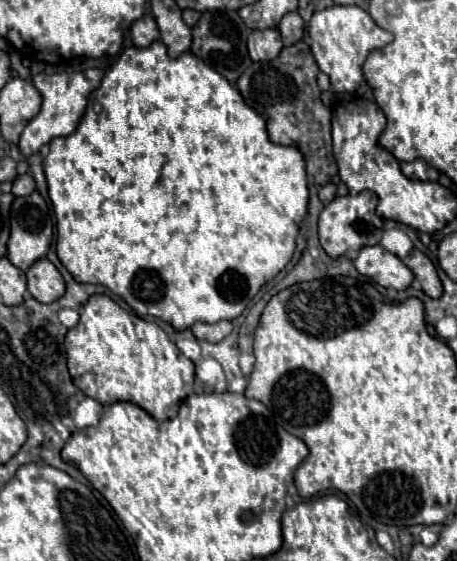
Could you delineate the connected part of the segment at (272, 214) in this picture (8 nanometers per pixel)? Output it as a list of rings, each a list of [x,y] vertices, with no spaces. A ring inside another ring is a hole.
[[[156,41],[152,43],[150,47],[128,47],[120,53],[120,57],[114,61],[114,65],[106,71],[104,79],[102,79],[102,85],[92,93],[90,97],[90,103],[88,103],[88,109],[86,109],[86,115],[84,119],[80,121],[78,129],[68,135],[68,137],[56,137],[50,141],[50,151],[44,159],[44,173],[46,173],[46,181],[48,181],[48,195],[52,199],[52,205],[54,205],[54,211],[56,211],[56,227],[58,227],[58,243],[56,243],[56,253],[62,261],[62,265],[74,275],[74,279],[78,283],[98,283],[98,285],[104,285],[108,287],[114,295],[118,295],[120,299],[124,299],[128,303],[128,307],[132,311],[136,311],[138,315],[152,315],[152,317],[158,317],[166,323],[170,323],[176,331],[184,331],[188,327],[192,327],[196,321],[202,321],[202,323],[218,323],[218,321],[232,321],[236,319],[238,315],[242,315],[242,311],[246,309],[246,305],[256,297],[256,293],[260,291],[260,287],[264,283],[268,283],[272,277],[276,277],[292,259],[294,255],[294,249],[296,249],[296,235],[298,235],[298,221],[302,225],[302,221],[306,219],[308,215],[308,179],[306,179],[306,163],[304,163],[304,155],[296,149],[296,147],[284,147],[284,145],[276,145],[268,139],[268,133],[266,133],[266,121],[262,115],[258,115],[256,109],[252,109],[250,105],[244,103],[242,95],[238,89],[232,89],[232,85],[218,73],[218,71],[212,71],[202,59],[196,59],[196,55],[192,55],[190,51],[186,51],[184,55],[180,55],[180,59],[170,59],[168,53],[166,53],[166,47],[162,41]],[[94,105],[100,105],[100,109],[96,111]]]

